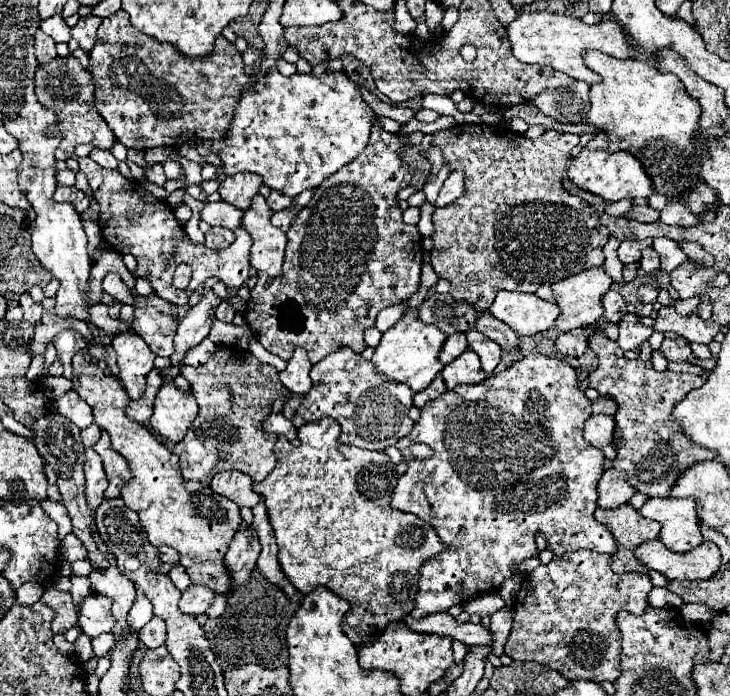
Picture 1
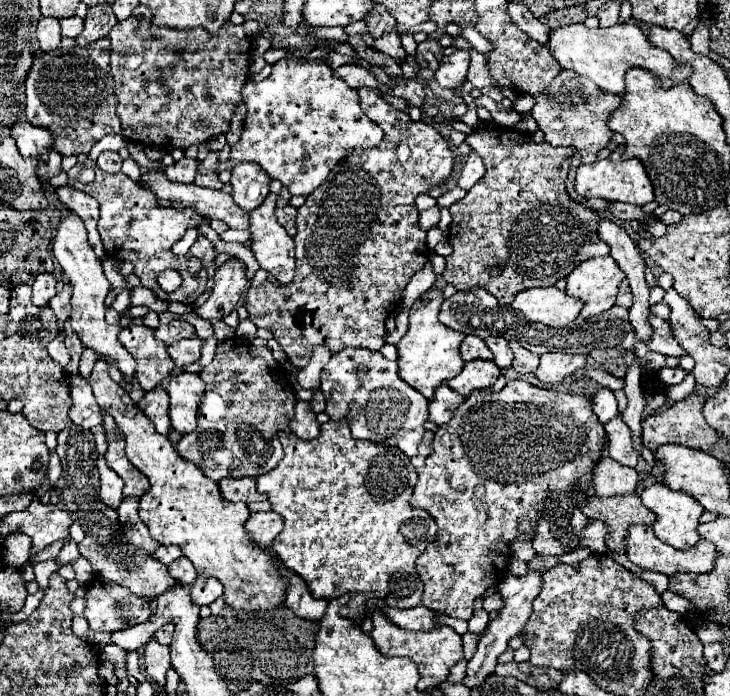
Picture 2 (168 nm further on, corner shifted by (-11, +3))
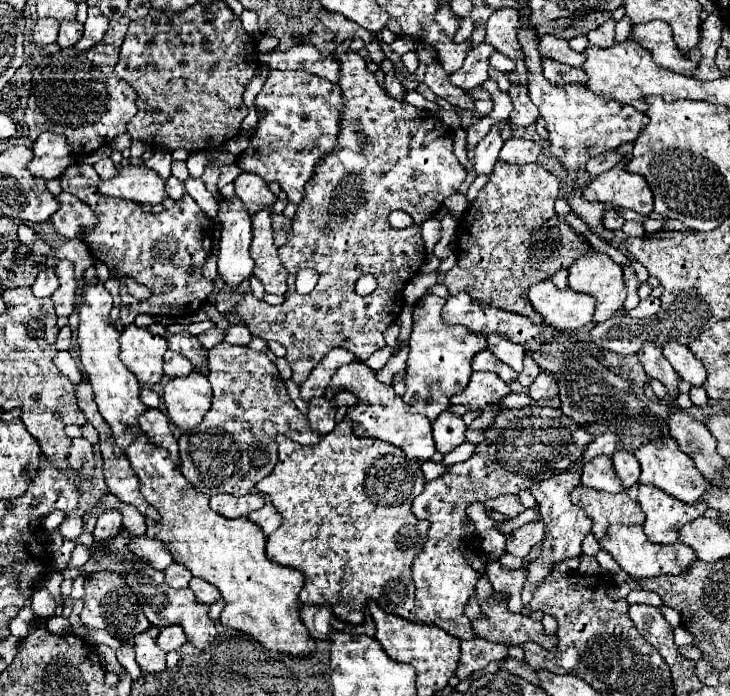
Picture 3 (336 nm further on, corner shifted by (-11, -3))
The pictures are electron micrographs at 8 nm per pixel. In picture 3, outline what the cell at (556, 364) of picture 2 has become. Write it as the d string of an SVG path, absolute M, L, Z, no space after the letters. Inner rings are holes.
M540 372L540 376L534 380L534 384L530 386L530 392L528 392L528 396L532 400L550 400L556 394L558 394L556 380L552 380L552 376L544 374L544 372Z

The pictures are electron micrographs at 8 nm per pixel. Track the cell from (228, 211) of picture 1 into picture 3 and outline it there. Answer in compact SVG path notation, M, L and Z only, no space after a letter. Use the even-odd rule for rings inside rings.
M122 166L114 178L98 184L102 196L118 196L140 204L162 204L166 198L164 180L144 166Z

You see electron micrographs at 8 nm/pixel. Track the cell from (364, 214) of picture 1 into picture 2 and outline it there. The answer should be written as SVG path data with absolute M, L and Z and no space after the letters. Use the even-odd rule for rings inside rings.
M360 88L358 96L364 114L384 130L382 144L368 152L354 152L342 160L336 166L336 172L330 172L326 182L306 198L304 206L298 208L294 280L280 286L270 282L264 282L258 288L250 286L246 294L248 318L258 328L268 328L288 360L298 368L308 364L312 346L316 344L330 348L330 352L340 352L348 346L378 350L384 344L384 320L400 306L406 284L420 268L424 268L430 254L426 232L418 224L418 210L412 202L418 194L442 184L450 176L454 164L454 150L432 126L412 122L406 112L396 112L372 88Z

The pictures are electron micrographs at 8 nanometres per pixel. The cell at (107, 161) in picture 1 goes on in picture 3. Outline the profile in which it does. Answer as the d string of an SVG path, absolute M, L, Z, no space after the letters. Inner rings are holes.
M110 158L98 160L98 162L94 164L94 170L98 172L98 176L100 176L102 180L108 180L108 178L116 176L116 166L114 166L114 162L112 162Z

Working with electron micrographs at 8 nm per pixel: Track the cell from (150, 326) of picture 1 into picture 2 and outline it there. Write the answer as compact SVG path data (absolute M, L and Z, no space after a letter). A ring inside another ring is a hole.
M176 316L170 324L160 324L156 330L154 330L156 338L162 340L166 346L168 344L174 344L182 338L196 338L196 330L190 322L184 320L184 316Z

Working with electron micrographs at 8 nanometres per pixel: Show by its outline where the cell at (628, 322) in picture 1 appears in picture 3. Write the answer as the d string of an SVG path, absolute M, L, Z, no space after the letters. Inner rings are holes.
M668 342L668 346L664 346L662 352L664 352L664 358L674 366L674 370L680 374L682 380L690 382L692 386L702 386L704 384L706 368L690 352L688 346L682 346L678 342Z

